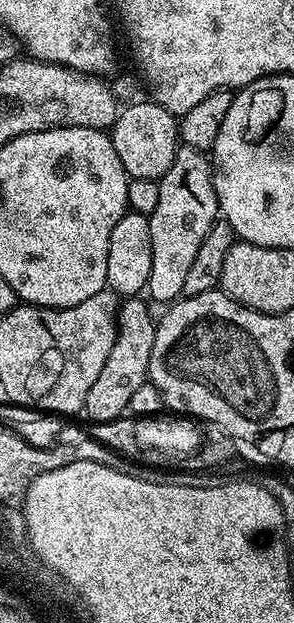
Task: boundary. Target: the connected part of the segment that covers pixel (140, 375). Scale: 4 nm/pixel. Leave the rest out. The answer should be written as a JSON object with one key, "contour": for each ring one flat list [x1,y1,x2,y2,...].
{"contour":[[127,298,120,303,119,325,113,350,109,350,109,358,105,358,105,366,101,366,97,382,93,382,85,398,85,416,88,416,88,421,113,421,122,417,130,409,134,392,148,383,149,354,153,354,157,320,154,315,151,317,146,303,148,301,143,298]]}

